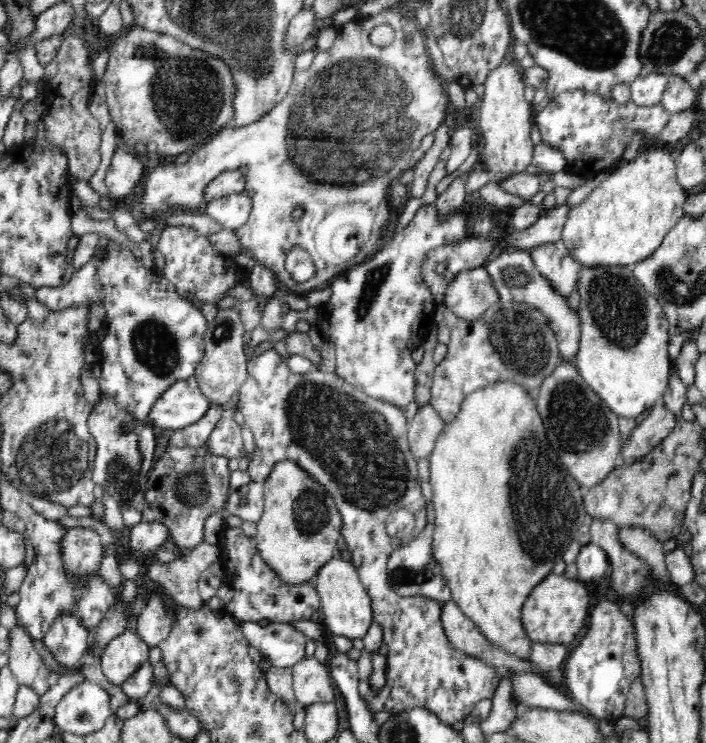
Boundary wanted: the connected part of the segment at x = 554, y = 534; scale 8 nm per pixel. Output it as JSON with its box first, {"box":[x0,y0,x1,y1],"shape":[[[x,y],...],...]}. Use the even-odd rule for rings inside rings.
{"box":[429,380,590,662],"shape":[[[514,380],[494,381],[475,389],[472,393],[467,393],[459,402],[459,412],[443,425],[442,432],[438,434],[438,440],[435,441],[429,456],[429,482],[432,486],[432,502],[434,511],[436,511],[435,530],[431,542],[432,556],[442,569],[446,585],[450,588],[450,593],[453,594],[452,601],[462,609],[462,612],[470,620],[474,621],[474,624],[488,637],[490,644],[509,650],[510,653],[520,658],[520,661],[529,662],[532,643],[519,620],[523,602],[530,596],[531,590],[544,577],[551,574],[554,566],[563,559],[563,553],[566,552],[568,546],[574,540],[579,539],[579,529],[585,523],[590,523],[582,494],[580,494],[580,486],[576,484],[574,477],[566,472],[566,468],[562,468],[560,460],[552,458],[552,456],[556,456],[556,454],[554,454],[552,446],[548,444],[546,434],[544,434],[544,426],[542,426],[542,420],[538,414],[536,398],[530,394],[529,389],[526,389],[524,384]]]}

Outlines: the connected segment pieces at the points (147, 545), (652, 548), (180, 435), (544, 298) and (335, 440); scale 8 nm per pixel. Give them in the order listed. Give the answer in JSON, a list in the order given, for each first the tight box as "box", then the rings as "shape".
[{"box":[128,521,173,553],"shape":[[[142,521],[140,524],[130,527],[128,546],[133,551],[143,553],[150,551],[155,553],[162,548],[169,537],[173,536],[170,534],[170,530],[166,529],[166,525]]]},{"box":[619,527,671,584],"shape":[[[622,527],[619,530],[619,545],[643,559],[651,567],[653,578],[662,584],[671,584],[663,544],[655,539],[654,534],[642,528]]]},{"box":[168,404,222,448],"shape":[[[211,404],[206,414],[198,422],[174,431],[169,437],[168,443],[170,445],[188,446],[190,448],[203,445],[214,430],[218,420],[220,420],[222,410],[222,405]]]},{"box":[484,248,580,363],"shape":[[[506,248],[489,258],[484,267],[486,267],[487,274],[490,275],[492,285],[498,291],[501,303],[526,301],[526,303],[544,311],[546,318],[549,318],[551,322],[550,327],[557,337],[561,358],[575,363],[580,326],[577,310],[573,310],[568,305],[568,298],[562,298],[562,295],[555,294],[554,290],[551,290],[550,283],[547,282],[546,278],[543,278],[542,273],[536,268],[528,249]]]},{"box":[237,349,498,725],"shape":[[[279,349],[265,350],[260,356],[247,362],[248,376],[239,390],[237,408],[244,416],[254,438],[254,452],[249,460],[247,473],[252,481],[264,483],[278,462],[294,462],[322,484],[323,490],[334,499],[334,504],[342,516],[341,535],[346,539],[348,551],[352,555],[352,565],[358,571],[359,580],[372,600],[373,620],[382,626],[383,643],[387,648],[386,682],[381,698],[366,695],[364,699],[378,712],[410,711],[414,708],[428,710],[442,719],[443,723],[454,725],[466,718],[472,708],[484,700],[492,698],[498,680],[494,676],[494,665],[478,657],[453,648],[441,621],[441,606],[429,597],[402,597],[390,590],[387,577],[387,562],[401,547],[402,539],[395,539],[386,532],[388,514],[406,508],[416,519],[411,533],[417,536],[427,526],[426,500],[420,489],[417,459],[409,449],[409,423],[405,410],[392,403],[366,396],[333,372],[312,369],[304,374],[296,374],[288,366],[286,354]]]}]

